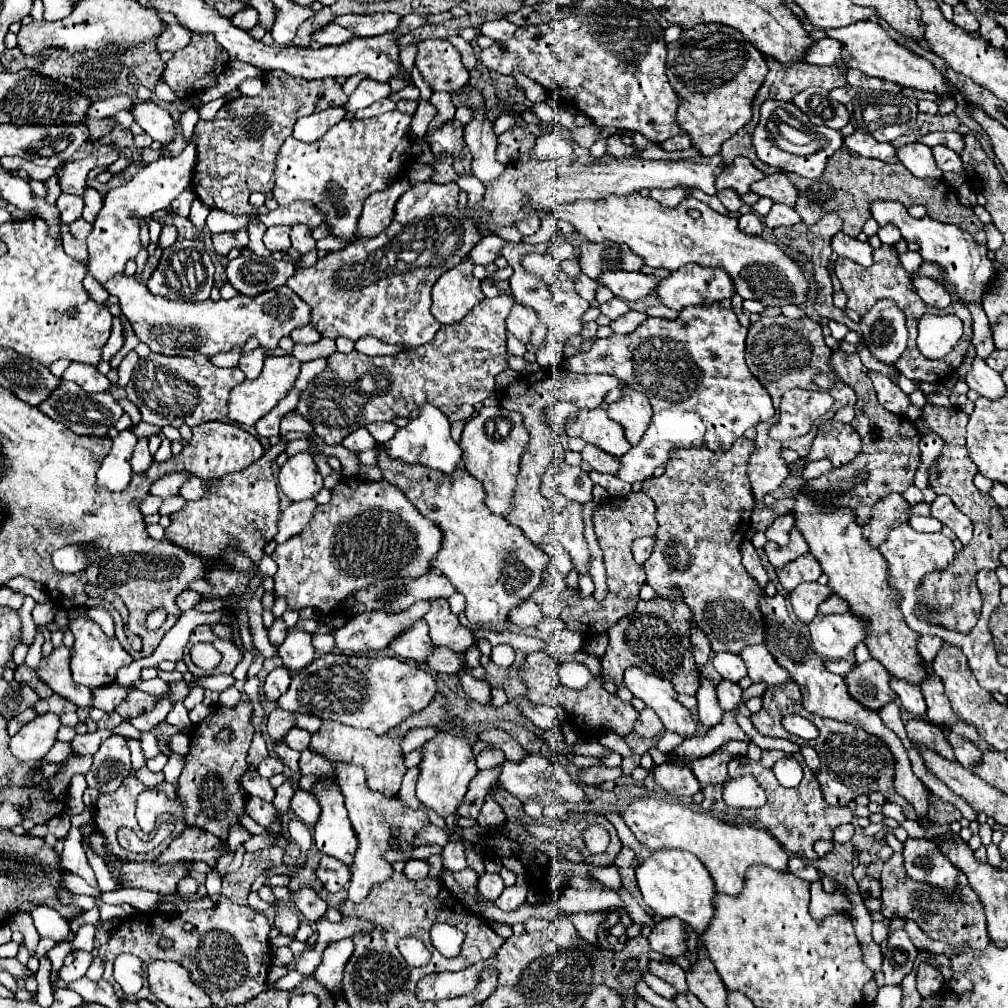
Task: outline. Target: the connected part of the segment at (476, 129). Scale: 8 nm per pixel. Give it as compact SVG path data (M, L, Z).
M475 90L475 98L471 98L471 106L475 110L475 118L465 126L467 148L473 154L473 176L477 176L483 184L489 180L497 180L499 174L505 172L505 164L497 162L497 134L493 132L493 124L487 120L483 110L483 98Z

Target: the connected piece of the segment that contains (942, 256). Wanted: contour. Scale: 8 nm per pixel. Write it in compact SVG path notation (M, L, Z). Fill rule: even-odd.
M873 202L871 204L871 214L873 214L873 218L877 220L879 226L885 226L885 224L891 222L901 230L901 236L905 240L917 242L919 244L919 254L923 256L923 260L941 266L945 280L951 286L955 286L953 296L957 296L965 304L981 304L985 292L993 286L993 282L999 274L997 268L993 266L993 260L989 260L985 246L977 246L975 240L967 232L959 230L959 226L943 224L943 222L937 222L929 216L925 216L921 220L911 218L899 202Z

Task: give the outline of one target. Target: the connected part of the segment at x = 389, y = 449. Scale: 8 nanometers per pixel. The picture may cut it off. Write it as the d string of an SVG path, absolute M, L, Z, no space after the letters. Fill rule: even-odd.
M431 404L423 406L419 418L413 418L405 428L399 428L397 434L391 440L379 444L379 448L391 458L401 458L409 464L431 466L431 468L437 468L445 474L453 474L463 460L461 446L451 438L451 424L449 424L447 416Z

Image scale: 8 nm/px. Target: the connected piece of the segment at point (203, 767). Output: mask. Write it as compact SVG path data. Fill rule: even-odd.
M241 700L237 706L213 706L211 714L199 722L191 732L191 748L185 756L185 768L179 778L179 798L167 800L163 792L141 792L137 798L137 820L145 832L153 830L155 820L161 814L171 814L183 818L189 826L199 826L209 830L213 836L227 842L229 826L241 824L239 814L247 814L247 798L249 792L241 786L241 776L247 772L247 750L253 740L253 726L249 722L251 704ZM223 728L233 730L233 740L229 744L215 742L215 734Z

